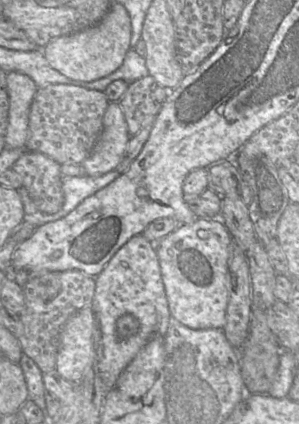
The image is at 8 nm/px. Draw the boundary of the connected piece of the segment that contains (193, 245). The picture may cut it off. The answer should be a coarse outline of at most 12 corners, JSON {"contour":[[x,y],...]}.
{"contour":[[197,217],[155,244],[171,316],[222,329],[233,239]]}

